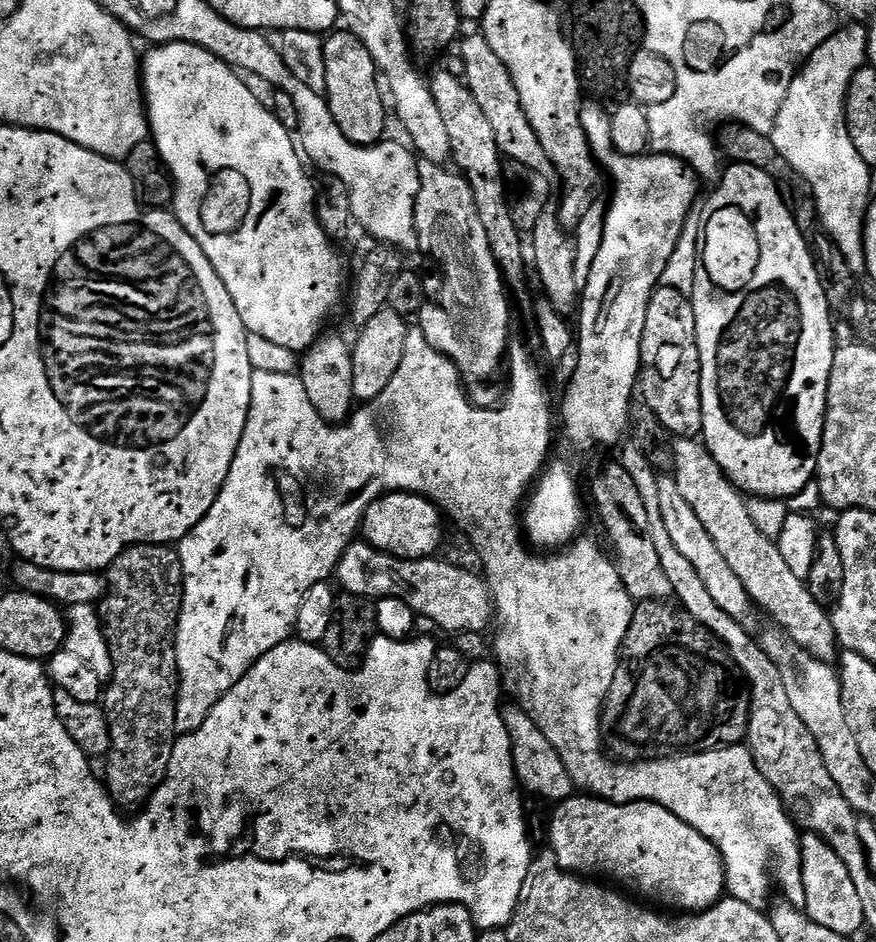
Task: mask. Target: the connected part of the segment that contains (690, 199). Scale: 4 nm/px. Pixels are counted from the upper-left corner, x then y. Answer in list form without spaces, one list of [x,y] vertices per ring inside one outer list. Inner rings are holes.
[[[592,102],[596,104],[585,103],[580,109],[582,118],[582,130],[586,130],[586,138],[593,156],[596,157],[599,167],[605,173],[612,175],[612,184],[616,189],[612,192],[612,205],[607,205],[606,215],[604,217],[604,233],[598,254],[594,258],[594,266],[587,272],[586,279],[582,284],[582,295],[578,301],[578,317],[580,316],[580,332],[578,328],[578,347],[576,352],[576,369],[572,372],[572,381],[568,384],[568,389],[564,392],[564,436],[576,448],[592,448],[595,444],[616,444],[621,443],[620,435],[625,435],[626,429],[630,424],[630,409],[634,403],[634,393],[638,388],[638,377],[640,375],[640,347],[642,346],[642,330],[646,330],[646,310],[658,285],[665,279],[668,271],[668,263],[674,254],[674,250],[680,241],[680,235],[684,229],[684,224],[693,215],[692,203],[696,200],[696,184],[698,177],[696,173],[684,161],[676,156],[666,156],[663,154],[643,154],[639,156],[627,156],[620,153],[614,142],[611,140],[611,119],[609,109],[603,108],[603,103]]]

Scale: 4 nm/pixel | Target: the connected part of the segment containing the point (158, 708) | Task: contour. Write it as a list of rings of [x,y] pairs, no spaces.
[[[136,544],[127,548],[119,558],[106,569],[106,591],[103,600],[98,605],[100,614],[100,627],[104,630],[104,637],[108,643],[108,649],[112,655],[112,678],[107,681],[102,692],[102,707],[108,725],[110,726],[110,742],[112,748],[106,757],[108,763],[108,780],[106,776],[106,787],[108,795],[114,801],[117,809],[124,808],[139,809],[149,798],[156,793],[156,789],[164,783],[164,777],[168,774],[172,751],[178,739],[176,731],[176,694],[180,691],[180,671],[178,670],[178,658],[176,657],[176,627],[180,621],[180,611],[184,601],[184,571],[180,561],[179,551],[175,547],[162,544]]]

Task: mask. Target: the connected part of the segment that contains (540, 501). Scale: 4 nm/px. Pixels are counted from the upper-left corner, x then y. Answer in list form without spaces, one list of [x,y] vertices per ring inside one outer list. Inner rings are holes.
[[[555,460],[543,469],[542,475],[527,497],[526,507],[522,512],[523,531],[527,539],[531,543],[533,540],[537,544],[535,547],[540,550],[560,550],[571,545],[581,535],[580,523],[584,520],[580,492],[576,489],[576,476],[566,461]]]

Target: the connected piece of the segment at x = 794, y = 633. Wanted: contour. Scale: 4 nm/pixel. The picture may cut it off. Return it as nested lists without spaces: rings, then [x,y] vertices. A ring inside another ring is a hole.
[[[677,439],[674,443],[674,475],[682,498],[698,514],[702,526],[706,526],[714,546],[718,546],[722,558],[742,581],[746,594],[756,605],[768,612],[773,625],[785,632],[798,646],[816,659],[832,662],[838,656],[838,641],[832,625],[832,617],[810,594],[807,583],[793,574],[786,558],[782,558],[779,543],[773,537],[762,534],[750,519],[748,500],[720,469],[718,462],[699,439]]]

